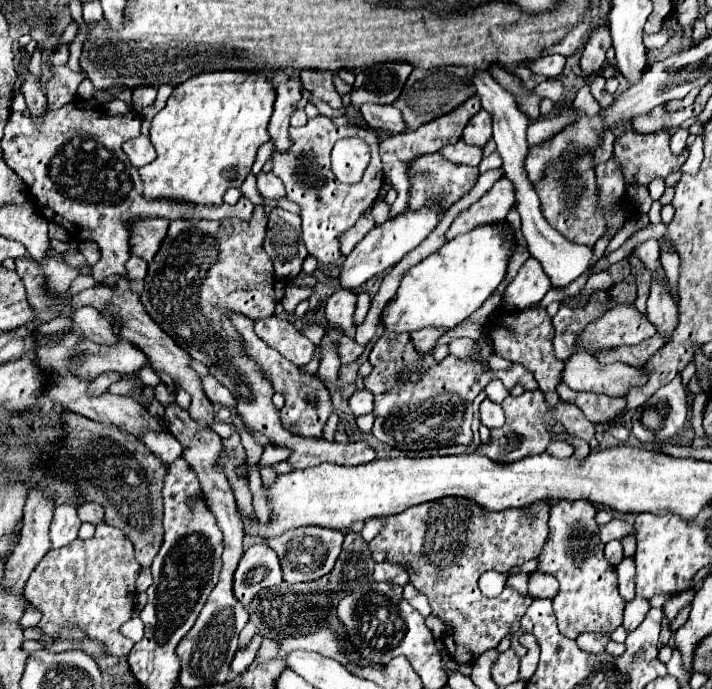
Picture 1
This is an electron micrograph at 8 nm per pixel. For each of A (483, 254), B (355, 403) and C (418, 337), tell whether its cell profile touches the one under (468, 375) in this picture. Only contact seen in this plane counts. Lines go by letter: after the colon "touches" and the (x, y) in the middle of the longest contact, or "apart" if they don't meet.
A: touches (395, 332)
B: touches (373, 398)
C: touches (414, 345)

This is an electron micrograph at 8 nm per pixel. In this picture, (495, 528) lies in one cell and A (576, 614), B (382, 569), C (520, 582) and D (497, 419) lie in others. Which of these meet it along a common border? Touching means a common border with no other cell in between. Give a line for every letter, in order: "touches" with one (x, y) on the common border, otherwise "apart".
A: touches (547, 531)
B: touches (400, 566)
C: touches (517, 591)
D: apart

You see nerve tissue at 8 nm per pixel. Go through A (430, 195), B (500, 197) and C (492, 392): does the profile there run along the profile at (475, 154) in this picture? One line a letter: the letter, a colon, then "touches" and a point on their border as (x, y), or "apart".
A: touches (455, 162)
B: apart
C: apart

